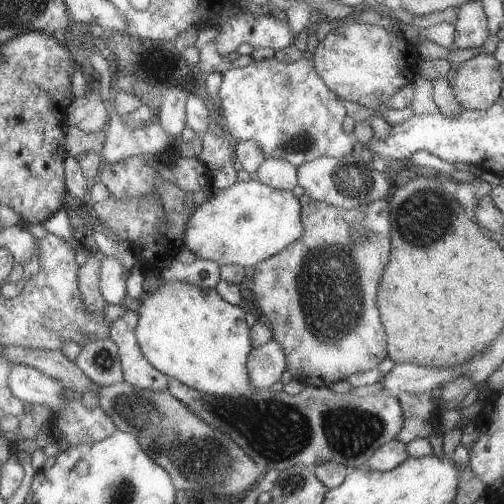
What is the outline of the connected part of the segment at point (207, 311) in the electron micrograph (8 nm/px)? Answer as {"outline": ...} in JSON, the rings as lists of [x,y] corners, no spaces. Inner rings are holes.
{"outline":[[[165,281],[157,290],[144,293],[138,312],[137,335],[144,356],[169,378],[179,380],[188,388],[215,397],[243,397],[261,391],[252,382],[248,363],[255,346],[245,310],[225,301],[215,289],[201,289],[185,281]]]}

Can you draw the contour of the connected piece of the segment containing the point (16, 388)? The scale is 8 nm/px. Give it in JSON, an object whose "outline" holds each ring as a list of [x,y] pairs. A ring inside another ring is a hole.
{"outline":[[[15,365],[10,373],[9,387],[12,394],[22,402],[32,405],[45,404],[54,412],[64,405],[63,384],[52,377],[43,375],[39,370],[26,365]]]}

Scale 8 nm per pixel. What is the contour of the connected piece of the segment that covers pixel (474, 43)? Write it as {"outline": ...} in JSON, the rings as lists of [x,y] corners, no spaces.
{"outline":[[[479,1],[461,6],[453,24],[456,27],[454,49],[467,49],[483,45],[488,34],[486,17]]]}

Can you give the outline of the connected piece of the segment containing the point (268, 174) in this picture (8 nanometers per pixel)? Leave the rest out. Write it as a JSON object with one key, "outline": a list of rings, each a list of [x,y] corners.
{"outline":[[[267,159],[255,178],[272,188],[291,191],[298,185],[298,169],[287,160]]]}

